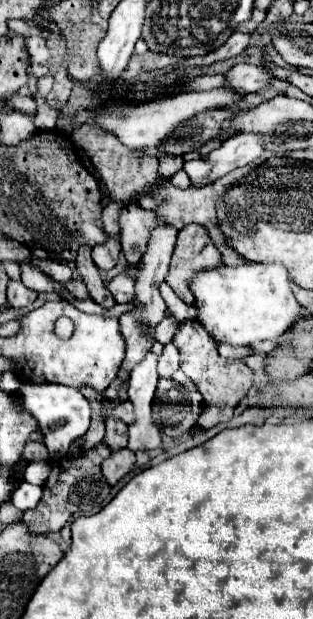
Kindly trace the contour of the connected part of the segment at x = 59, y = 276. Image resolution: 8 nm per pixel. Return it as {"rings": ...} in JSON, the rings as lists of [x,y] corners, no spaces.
{"rings":[[[37,259],[35,263],[37,263],[43,271],[47,271],[55,281],[59,281],[59,283],[63,283],[63,285],[71,281],[71,271],[69,271],[67,265],[57,263],[57,261],[49,261],[49,259]]]}

